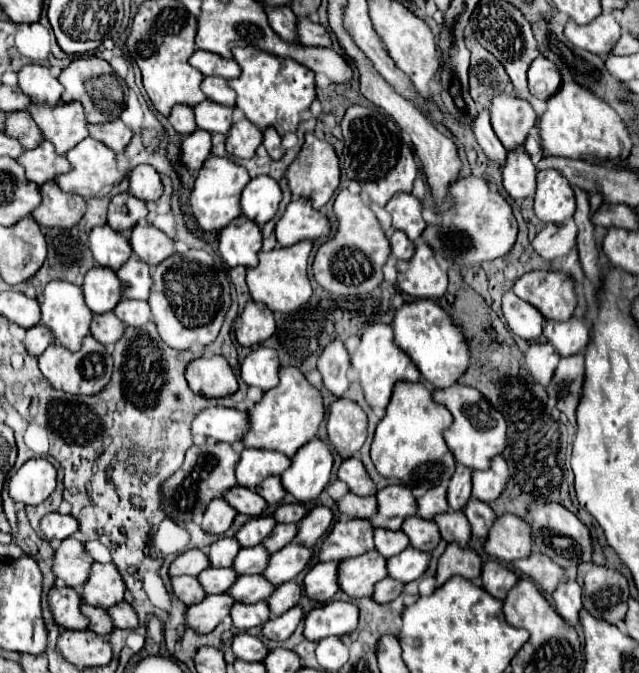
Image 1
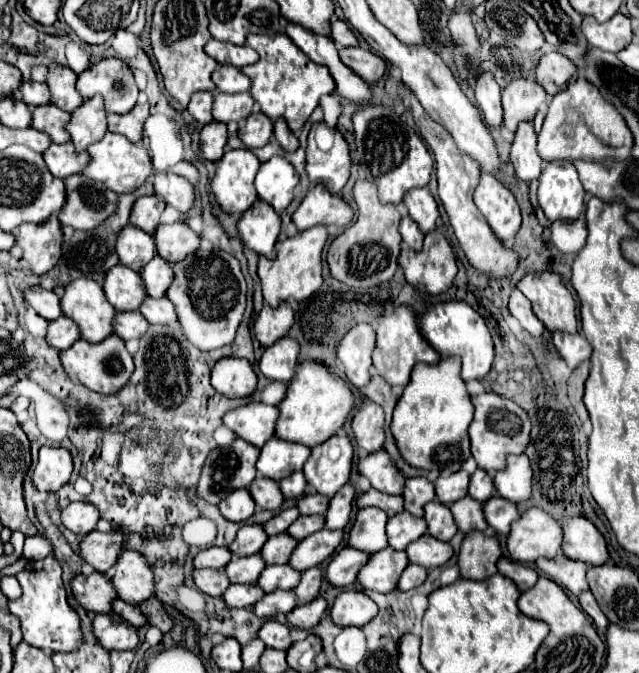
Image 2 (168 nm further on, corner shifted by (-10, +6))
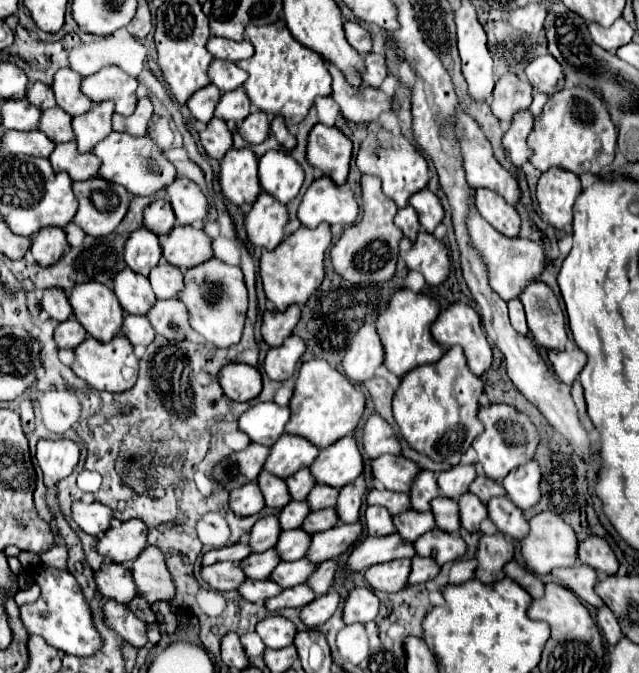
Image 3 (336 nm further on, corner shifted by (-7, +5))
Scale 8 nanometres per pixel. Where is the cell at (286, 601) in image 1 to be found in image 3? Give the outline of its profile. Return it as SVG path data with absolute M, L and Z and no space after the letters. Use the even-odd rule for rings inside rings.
M327 560L327 562L323 562L323 564L319 564L315 568L315 572L309 576L309 580L305 584L309 588L313 588L315 596L321 596L321 594L325 594L331 588L333 574L335 574L337 568L339 568L339 564L335 560Z

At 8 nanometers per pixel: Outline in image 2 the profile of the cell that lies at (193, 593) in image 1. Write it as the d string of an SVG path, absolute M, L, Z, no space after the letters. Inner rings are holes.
M196 569L194 571L194 583L202 593L212 595L212 597L224 595L224 591L230 585L226 573L220 569Z

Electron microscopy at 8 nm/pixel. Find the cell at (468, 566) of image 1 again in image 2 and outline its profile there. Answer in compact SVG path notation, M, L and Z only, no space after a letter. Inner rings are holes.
M480 531L468 533L458 553L460 575L464 579L484 581L498 573L496 561L500 557L502 557L502 549L496 535L488 535Z

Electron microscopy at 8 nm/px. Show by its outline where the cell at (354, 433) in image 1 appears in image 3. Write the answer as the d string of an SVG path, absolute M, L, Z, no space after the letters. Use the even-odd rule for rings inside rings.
M371 414L363 426L363 448L369 458L377 458L381 454L401 454L393 428L379 414Z

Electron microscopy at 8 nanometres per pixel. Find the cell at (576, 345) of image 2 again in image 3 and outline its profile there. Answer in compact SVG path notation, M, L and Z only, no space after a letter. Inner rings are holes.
M569 346L569 348L561 350L561 352L549 350L549 360L553 364L555 374L565 384L573 384L573 380L579 376L579 372L583 370L583 366L587 362L587 356L577 346Z

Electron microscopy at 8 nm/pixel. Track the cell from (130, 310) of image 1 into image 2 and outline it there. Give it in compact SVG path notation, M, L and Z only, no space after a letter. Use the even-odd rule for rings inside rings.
M148 297L144 301L144 305L140 307L140 313L148 319L148 323L158 323L158 325L172 325L178 321L174 303L168 301L166 297L160 299L152 299Z

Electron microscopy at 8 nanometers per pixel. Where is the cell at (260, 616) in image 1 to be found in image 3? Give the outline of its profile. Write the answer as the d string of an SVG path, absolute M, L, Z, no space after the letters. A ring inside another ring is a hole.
M301 584L301 586L295 586L295 588L287 588L287 590L283 590L281 594L269 598L269 600L265 602L265 608L267 608L269 612L277 612L277 610L281 610L281 608L303 608L303 606L309 604L313 598L315 598L315 594L313 594L305 584Z

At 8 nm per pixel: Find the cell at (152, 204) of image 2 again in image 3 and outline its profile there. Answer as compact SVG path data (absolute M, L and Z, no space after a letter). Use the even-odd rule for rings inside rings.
M165 200L151 202L143 212L143 226L157 236L167 234L175 226L175 214L171 210L171 204Z

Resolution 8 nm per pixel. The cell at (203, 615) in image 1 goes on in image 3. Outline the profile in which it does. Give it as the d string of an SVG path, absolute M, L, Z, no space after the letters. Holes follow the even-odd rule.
M269 578L267 580L245 580L241 588L237 588L237 592L247 602L259 602L259 600L263 602L263 600L277 596L281 592L281 586L277 586Z

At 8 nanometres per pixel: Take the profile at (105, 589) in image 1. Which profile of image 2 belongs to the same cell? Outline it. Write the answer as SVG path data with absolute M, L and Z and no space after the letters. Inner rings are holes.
M126 549L118 563L112 583L118 591L118 597L126 603L138 605L154 595L154 573L146 557L138 551Z

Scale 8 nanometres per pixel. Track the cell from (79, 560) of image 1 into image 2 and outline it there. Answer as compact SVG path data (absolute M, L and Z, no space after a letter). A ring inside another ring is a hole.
M92 531L86 537L82 537L80 547L82 547L82 559L90 563L96 571L106 573L116 565L120 553L124 551L124 533Z

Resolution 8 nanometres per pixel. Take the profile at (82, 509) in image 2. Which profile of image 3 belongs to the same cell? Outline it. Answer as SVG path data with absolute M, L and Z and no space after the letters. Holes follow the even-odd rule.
M75 502L71 506L71 520L85 532L91 536L99 536L109 528L111 522L111 508L107 508L105 504L99 502Z

